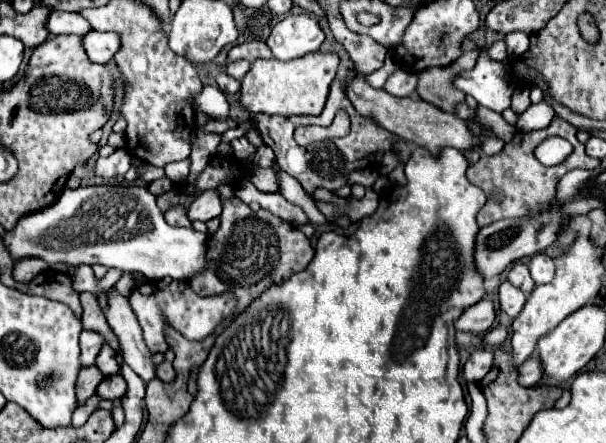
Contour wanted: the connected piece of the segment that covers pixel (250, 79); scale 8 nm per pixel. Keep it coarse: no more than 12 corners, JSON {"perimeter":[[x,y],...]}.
{"perimeter":[[335,53],[257,59],[241,81],[249,113],[319,115]]}

